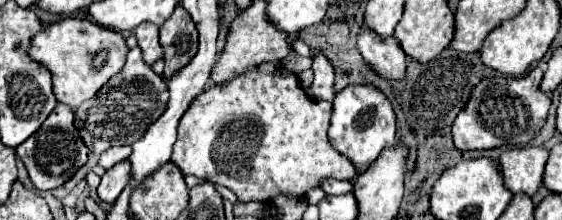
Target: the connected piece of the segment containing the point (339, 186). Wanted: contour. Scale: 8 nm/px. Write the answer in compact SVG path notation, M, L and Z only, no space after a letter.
M322 181L322 191L326 191L326 195L346 195L352 193L352 189L352 181Z

